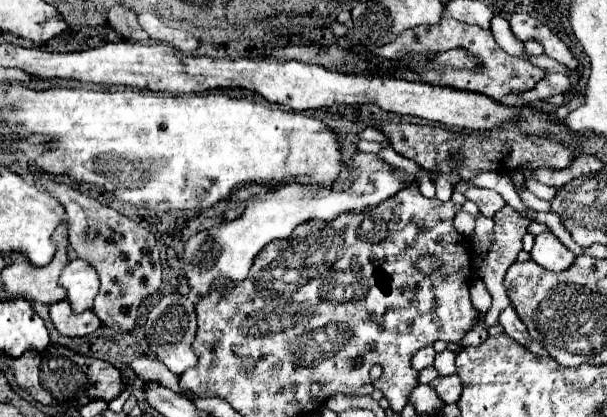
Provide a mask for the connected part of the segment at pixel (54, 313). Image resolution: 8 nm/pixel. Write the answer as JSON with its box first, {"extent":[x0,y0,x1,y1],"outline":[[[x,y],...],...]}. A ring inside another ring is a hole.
{"extent":[49,300,101,338],"outline":[[[61,300],[61,302],[55,302],[53,306],[49,306],[49,316],[51,316],[51,322],[55,324],[55,328],[63,336],[69,336],[69,338],[91,334],[101,326],[101,322],[97,320],[97,316],[91,310],[83,312],[83,314],[71,312],[67,300]]]}

